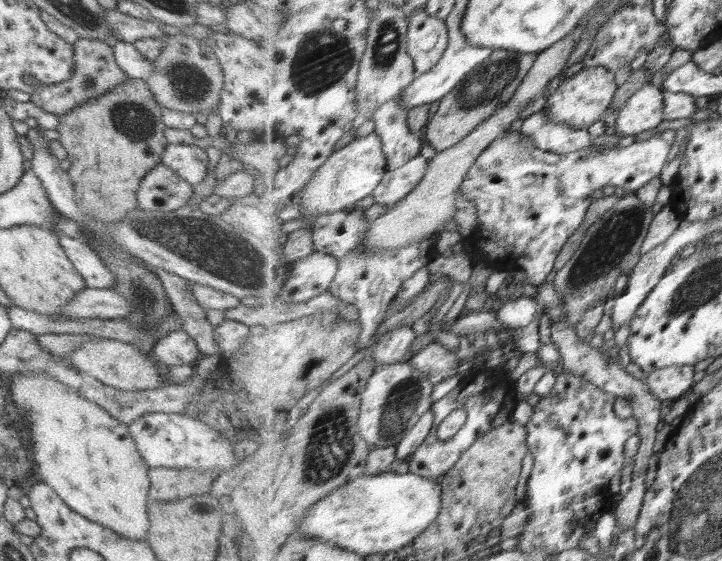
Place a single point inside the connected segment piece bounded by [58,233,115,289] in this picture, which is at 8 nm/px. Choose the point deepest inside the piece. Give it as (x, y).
(95, 273)

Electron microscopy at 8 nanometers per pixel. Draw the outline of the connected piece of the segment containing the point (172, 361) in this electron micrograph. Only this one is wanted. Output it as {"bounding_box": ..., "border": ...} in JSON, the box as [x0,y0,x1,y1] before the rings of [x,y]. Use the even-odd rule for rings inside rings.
{"bounding_box":[150,329,202,369],"border":[[[182,329],[160,337],[151,347],[150,353],[163,369],[178,364],[192,364],[202,357],[195,340]]]}

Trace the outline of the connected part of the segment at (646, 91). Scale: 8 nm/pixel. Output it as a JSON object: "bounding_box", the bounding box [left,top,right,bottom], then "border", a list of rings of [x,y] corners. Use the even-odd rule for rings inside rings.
{"bounding_box":[615,83,666,135],"border":[[[652,83],[638,90],[622,108],[615,132],[619,135],[636,135],[660,126],[666,113],[664,94],[662,87]]]}

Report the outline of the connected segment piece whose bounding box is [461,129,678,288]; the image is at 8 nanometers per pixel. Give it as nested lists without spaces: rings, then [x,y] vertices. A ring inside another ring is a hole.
[[[521,129],[512,133],[506,132],[481,154],[470,170],[466,183],[461,187],[464,195],[477,207],[478,218],[477,227],[470,236],[463,239],[462,245],[474,244],[472,258],[476,263],[492,265],[495,270],[523,270],[527,273],[530,288],[540,286],[548,280],[552,270],[555,270],[563,248],[585,222],[590,207],[598,200],[603,188],[608,185],[622,187],[635,194],[650,180],[662,177],[676,140],[678,132],[669,130],[646,140],[635,141],[624,149],[617,145],[610,148],[591,144],[588,148],[562,154],[538,148],[534,140],[528,141],[528,136]]]

